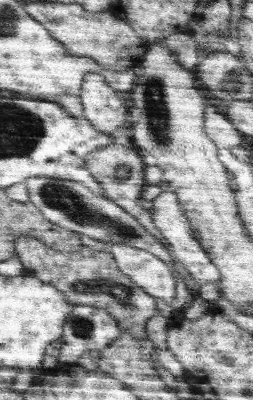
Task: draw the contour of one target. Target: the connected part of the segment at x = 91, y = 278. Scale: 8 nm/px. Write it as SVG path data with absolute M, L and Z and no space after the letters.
M21 236L17 240L18 257L23 264L23 276L34 276L50 283L63 295L67 303L87 305L107 310L116 320L123 333L129 332L147 338L147 321L157 313L154 297L147 295L129 276L123 274L109 250L95 252L81 247L79 252L59 252L43 244L33 236Z

